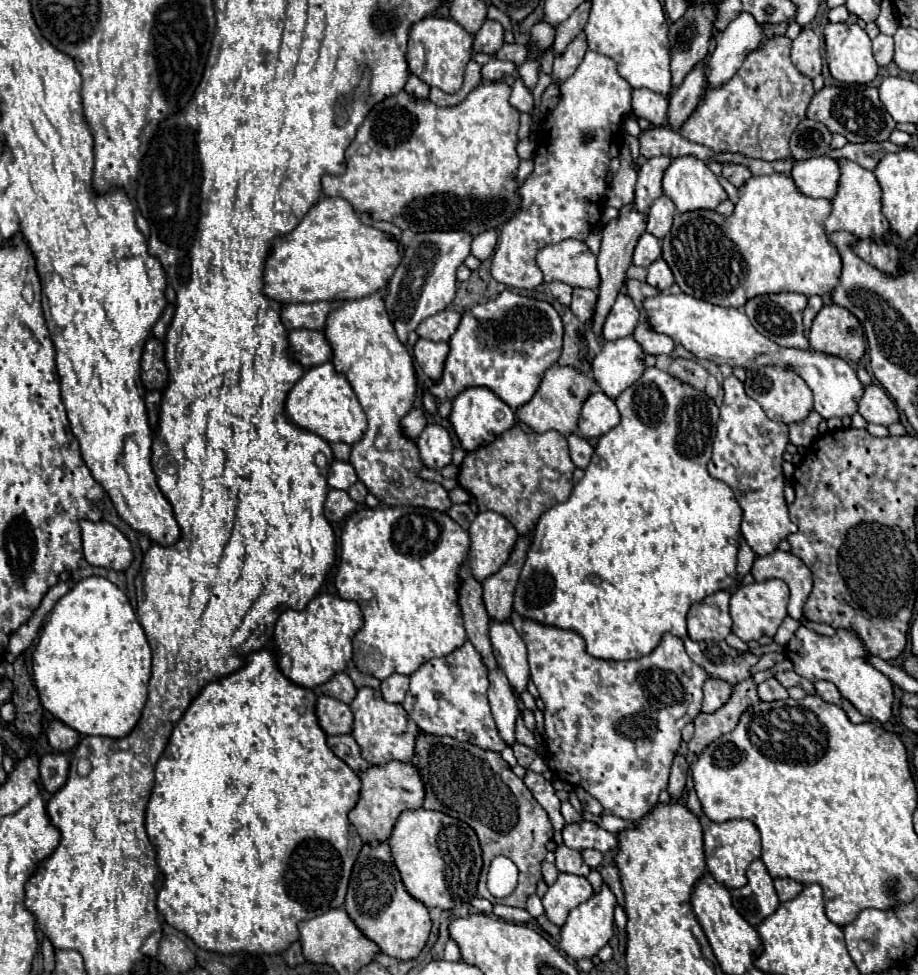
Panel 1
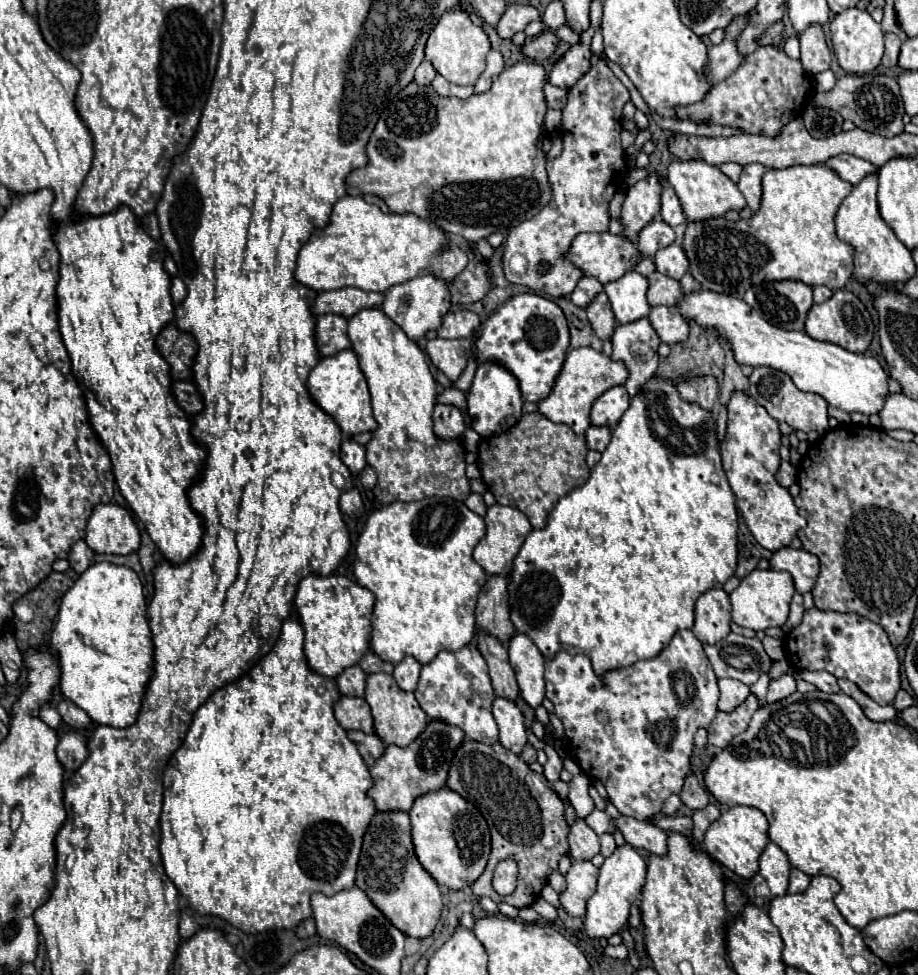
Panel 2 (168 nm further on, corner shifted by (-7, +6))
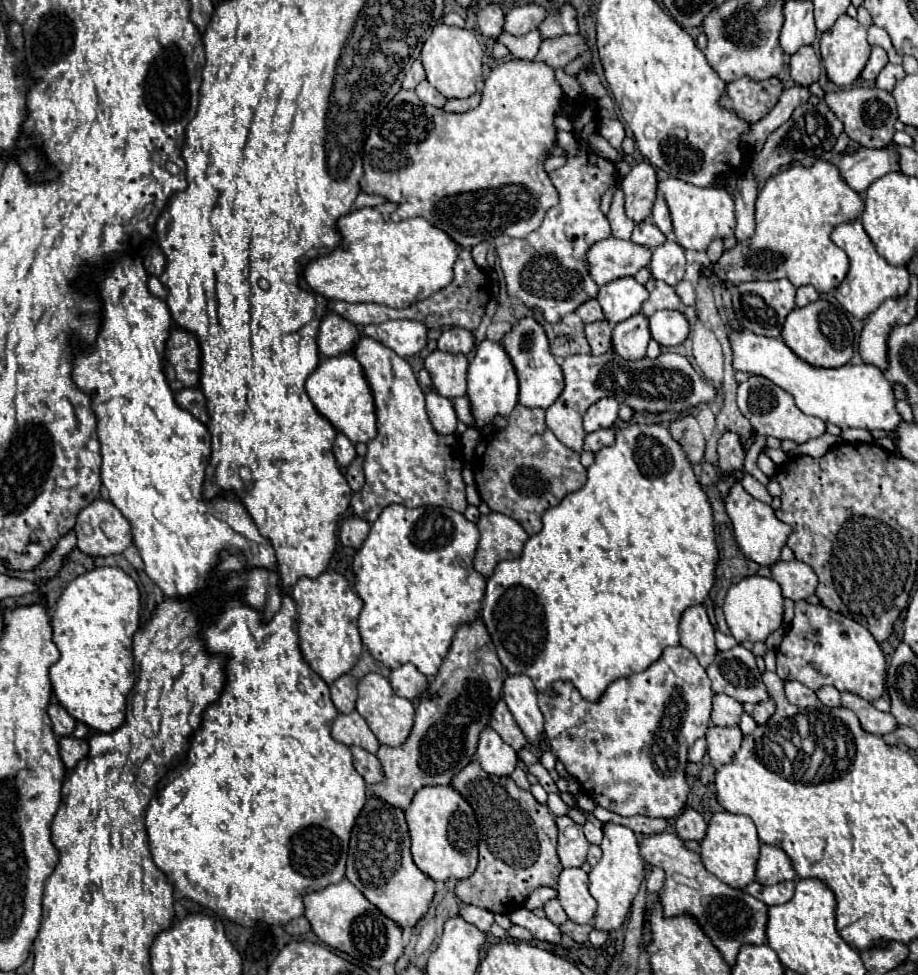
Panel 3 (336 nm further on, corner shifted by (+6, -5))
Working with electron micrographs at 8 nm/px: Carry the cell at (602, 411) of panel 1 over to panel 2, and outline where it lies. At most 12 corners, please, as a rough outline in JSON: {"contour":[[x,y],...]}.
{"contour":[[613,386],[593,402],[591,424],[615,428],[629,408]]}

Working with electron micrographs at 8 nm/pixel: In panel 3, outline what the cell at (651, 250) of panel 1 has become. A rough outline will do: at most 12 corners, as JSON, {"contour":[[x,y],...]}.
{"contour":[[650,219],[634,227],[632,241],[654,249],[666,241]]}

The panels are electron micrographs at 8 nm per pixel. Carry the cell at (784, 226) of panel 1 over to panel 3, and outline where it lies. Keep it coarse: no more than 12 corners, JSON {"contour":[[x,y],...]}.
{"contour":[[830,161],[770,177],[756,233],[708,271],[724,285],[836,289],[830,239],[864,199]]}

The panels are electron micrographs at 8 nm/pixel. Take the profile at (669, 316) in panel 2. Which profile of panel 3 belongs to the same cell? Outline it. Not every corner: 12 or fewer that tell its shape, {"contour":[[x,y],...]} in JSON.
{"contour":[[662,309],[650,317],[652,339],[680,345],[690,331],[684,313]]}

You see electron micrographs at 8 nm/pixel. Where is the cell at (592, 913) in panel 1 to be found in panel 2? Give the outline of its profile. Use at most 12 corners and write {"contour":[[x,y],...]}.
{"contour":[[631,846],[605,858],[583,930],[611,938],[645,884]]}

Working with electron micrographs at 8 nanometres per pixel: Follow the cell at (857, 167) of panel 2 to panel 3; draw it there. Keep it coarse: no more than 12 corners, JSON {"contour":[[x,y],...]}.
{"contour":[[898,145],[858,147],[836,161],[844,181],[864,193],[900,171]]}

